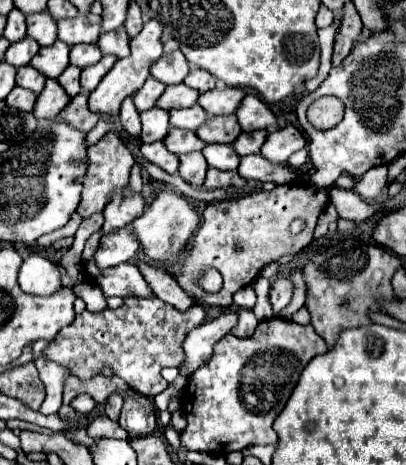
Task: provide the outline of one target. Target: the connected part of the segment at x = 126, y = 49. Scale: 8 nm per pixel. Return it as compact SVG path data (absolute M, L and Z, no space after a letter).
M120 26L120 30L102 34L98 38L98 46L100 46L100 50L104 50L104 54L114 54L118 58L124 58L130 54L130 38L128 38L124 26Z

